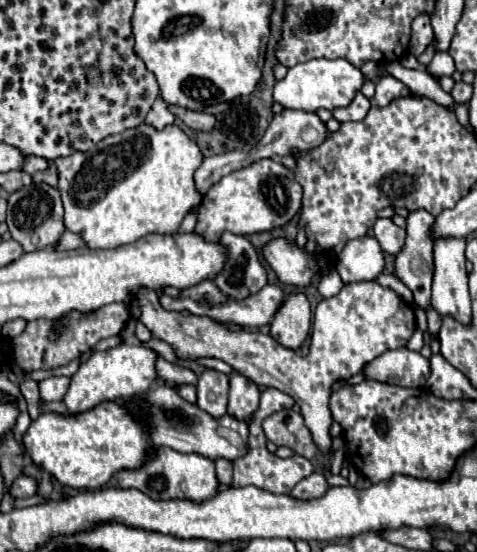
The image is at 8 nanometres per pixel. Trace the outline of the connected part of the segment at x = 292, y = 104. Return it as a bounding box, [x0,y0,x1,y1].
[274,59,364,111]

